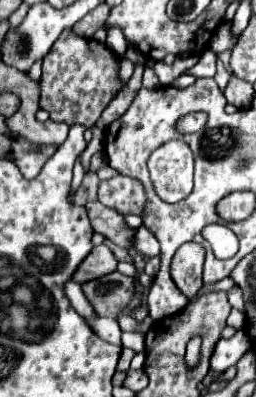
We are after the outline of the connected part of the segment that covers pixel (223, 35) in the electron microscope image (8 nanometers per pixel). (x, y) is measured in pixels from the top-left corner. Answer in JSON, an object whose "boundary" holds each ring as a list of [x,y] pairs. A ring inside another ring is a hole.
{"boundary":[[[232,20],[224,22],[218,26],[218,30],[212,34],[212,40],[210,40],[210,48],[216,52],[216,54],[222,54],[224,50],[232,50],[234,44],[238,42],[238,34],[232,32]]]}

